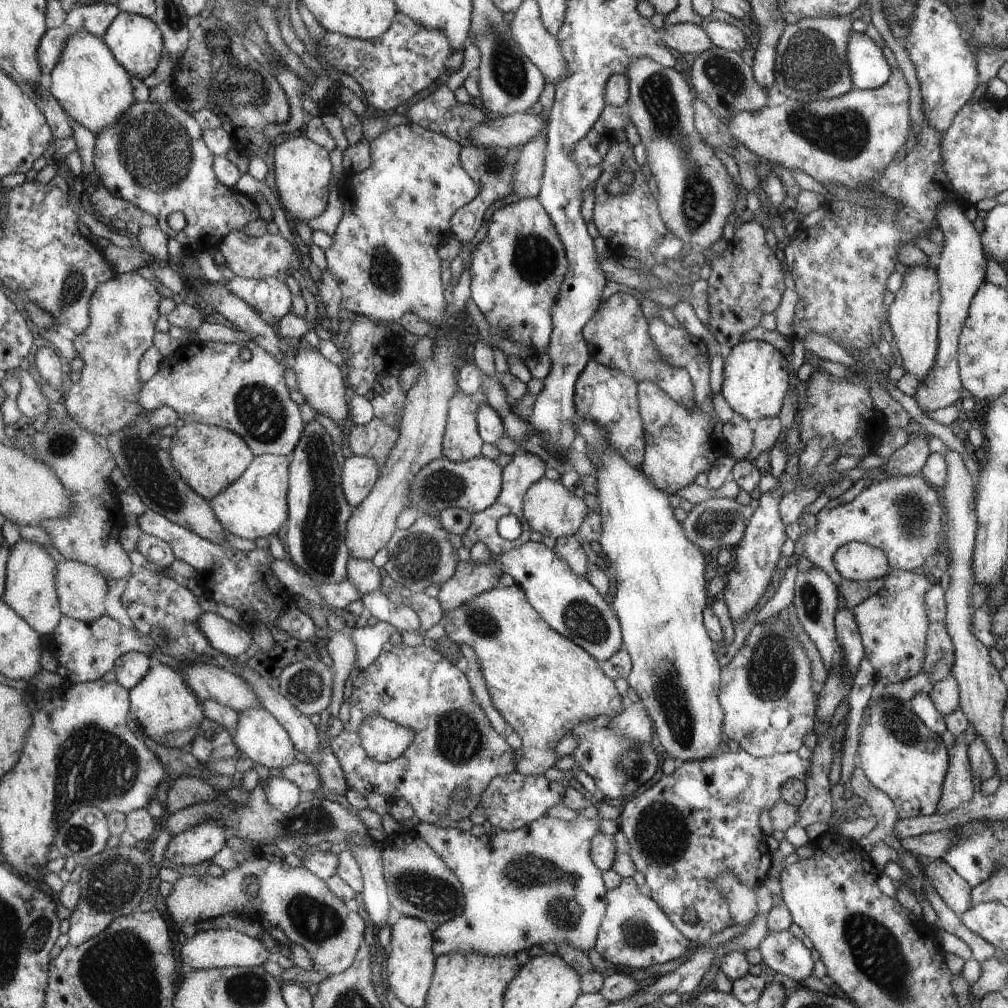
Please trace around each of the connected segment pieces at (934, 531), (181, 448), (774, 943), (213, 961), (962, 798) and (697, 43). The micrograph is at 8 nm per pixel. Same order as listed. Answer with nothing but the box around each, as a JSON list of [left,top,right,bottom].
[[778,474,944,579],[168,423,253,503],[758,930,815,983],[180,929,276,970],[935,736,974,813],[661,24,712,58]]

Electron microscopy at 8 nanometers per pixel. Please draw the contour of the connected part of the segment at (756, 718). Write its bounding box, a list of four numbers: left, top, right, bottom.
[721,615,819,757]

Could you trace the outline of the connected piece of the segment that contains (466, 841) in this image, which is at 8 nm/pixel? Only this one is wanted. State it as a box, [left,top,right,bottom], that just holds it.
[414,814,608,957]

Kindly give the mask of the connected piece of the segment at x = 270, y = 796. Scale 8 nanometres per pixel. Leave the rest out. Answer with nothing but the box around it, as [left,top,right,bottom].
[265,776,304,815]

